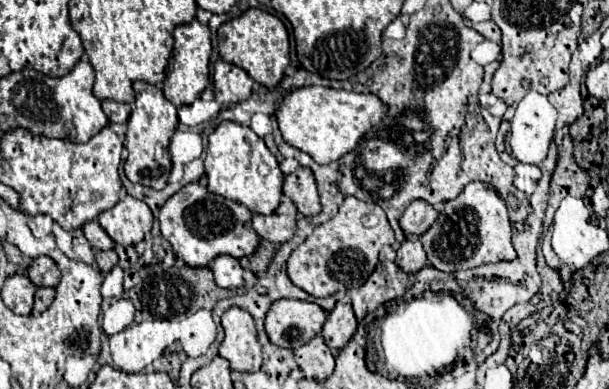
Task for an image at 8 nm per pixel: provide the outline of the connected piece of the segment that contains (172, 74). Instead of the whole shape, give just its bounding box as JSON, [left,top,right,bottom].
[162,21,212,107]

